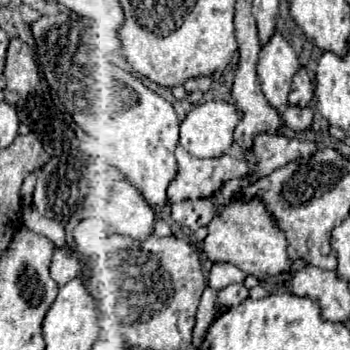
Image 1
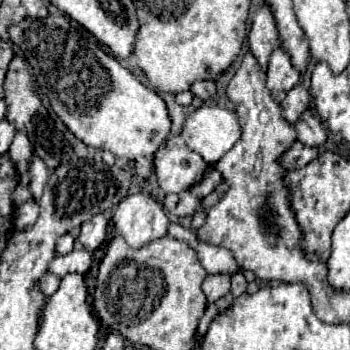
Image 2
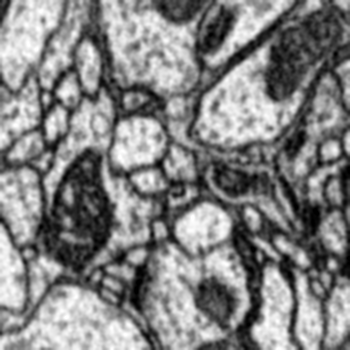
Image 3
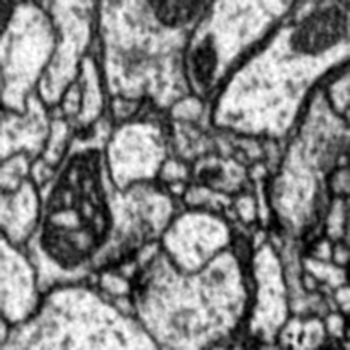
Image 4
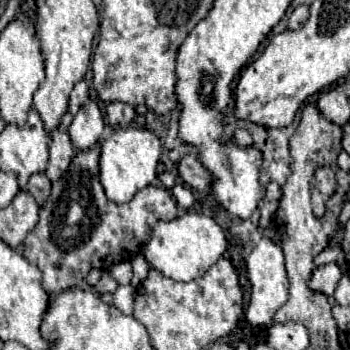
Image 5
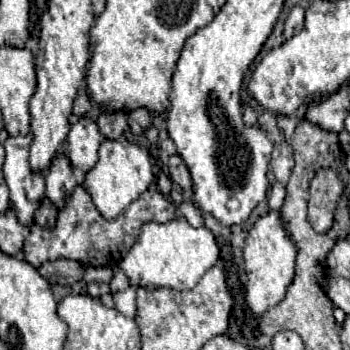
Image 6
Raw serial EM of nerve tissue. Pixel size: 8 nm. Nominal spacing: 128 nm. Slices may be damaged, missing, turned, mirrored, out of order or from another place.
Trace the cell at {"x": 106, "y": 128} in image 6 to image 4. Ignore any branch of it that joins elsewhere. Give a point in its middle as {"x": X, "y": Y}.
{"x": 121, "y": 109}

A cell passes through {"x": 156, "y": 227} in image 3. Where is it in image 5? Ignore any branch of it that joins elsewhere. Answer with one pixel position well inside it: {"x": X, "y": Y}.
{"x": 140, "y": 267}

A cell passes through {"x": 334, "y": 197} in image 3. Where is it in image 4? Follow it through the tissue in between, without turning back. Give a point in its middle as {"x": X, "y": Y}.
{"x": 346, "y": 180}

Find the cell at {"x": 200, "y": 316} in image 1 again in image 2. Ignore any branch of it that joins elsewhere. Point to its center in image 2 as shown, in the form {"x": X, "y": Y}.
{"x": 215, "y": 286}

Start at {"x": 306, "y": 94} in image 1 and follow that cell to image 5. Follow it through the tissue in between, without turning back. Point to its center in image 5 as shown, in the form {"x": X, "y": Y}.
{"x": 61, "y": 151}

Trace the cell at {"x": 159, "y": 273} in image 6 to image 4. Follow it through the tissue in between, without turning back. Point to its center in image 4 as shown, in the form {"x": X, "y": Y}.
{"x": 192, "y": 239}

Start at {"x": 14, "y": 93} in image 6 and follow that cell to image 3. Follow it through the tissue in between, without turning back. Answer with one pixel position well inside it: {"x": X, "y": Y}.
{"x": 34, "y": 15}

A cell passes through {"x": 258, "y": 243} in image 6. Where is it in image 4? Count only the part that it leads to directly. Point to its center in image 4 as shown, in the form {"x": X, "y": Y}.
{"x": 271, "y": 311}

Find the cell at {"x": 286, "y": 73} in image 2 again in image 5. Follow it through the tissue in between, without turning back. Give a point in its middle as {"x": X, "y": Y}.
{"x": 81, "y": 94}

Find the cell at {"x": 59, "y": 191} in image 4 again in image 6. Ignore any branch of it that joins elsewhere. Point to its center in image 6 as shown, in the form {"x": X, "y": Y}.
{"x": 81, "y": 234}

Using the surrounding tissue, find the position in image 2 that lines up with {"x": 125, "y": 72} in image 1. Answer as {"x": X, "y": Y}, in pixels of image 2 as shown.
{"x": 127, "y": 66}

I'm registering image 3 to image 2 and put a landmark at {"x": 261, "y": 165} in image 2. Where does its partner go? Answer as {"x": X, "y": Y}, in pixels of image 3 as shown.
{"x": 88, "y": 165}

